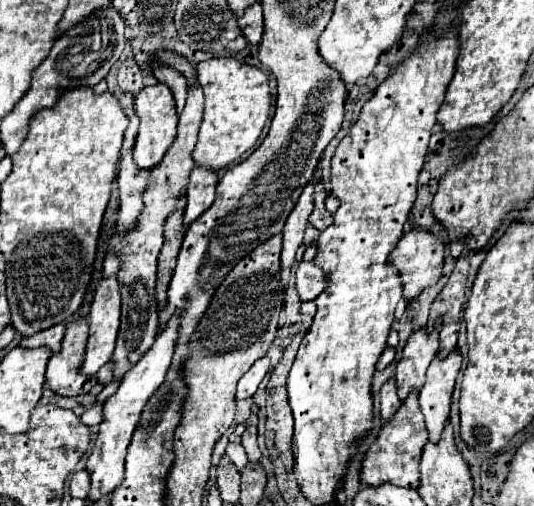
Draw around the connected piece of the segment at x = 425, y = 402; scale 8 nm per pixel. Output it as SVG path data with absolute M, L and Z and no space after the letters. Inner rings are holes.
M454 349L444 359L440 355L434 355L426 371L426 381L422 385L418 401L422 415L426 419L430 441L434 443L440 439L442 427L450 417L450 397L454 391L460 365L462 365L462 355L458 349Z

